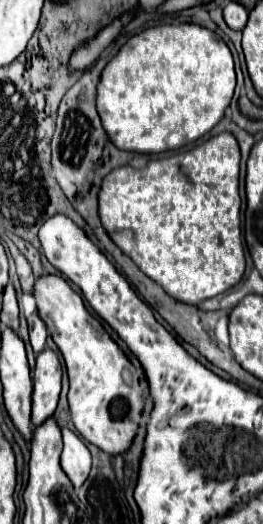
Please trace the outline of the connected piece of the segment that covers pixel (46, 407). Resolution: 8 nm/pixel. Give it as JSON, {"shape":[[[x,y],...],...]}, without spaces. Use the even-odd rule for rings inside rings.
{"shape":[[[45,348],[37,356],[37,366],[33,372],[33,404],[31,404],[31,424],[43,424],[57,408],[61,392],[63,366],[57,352]]]}

